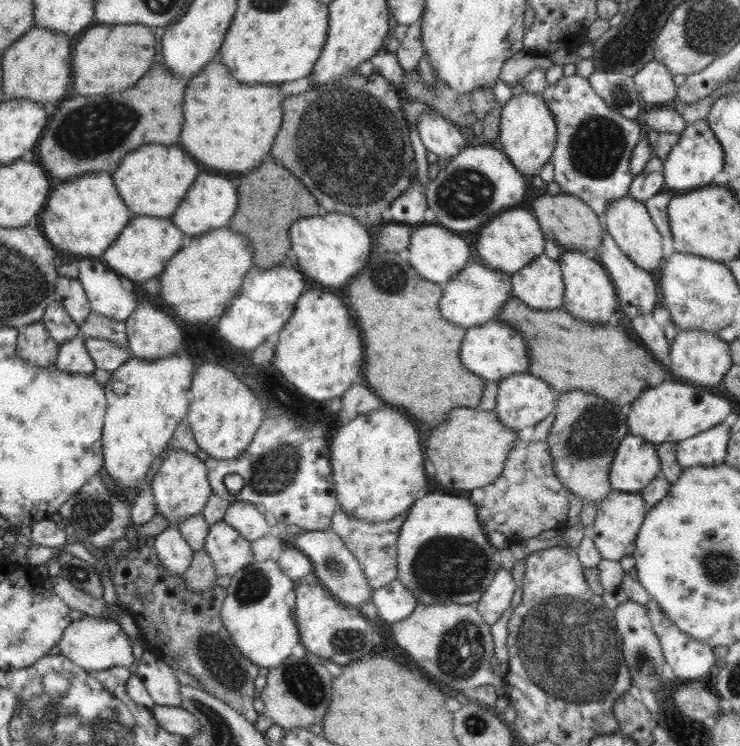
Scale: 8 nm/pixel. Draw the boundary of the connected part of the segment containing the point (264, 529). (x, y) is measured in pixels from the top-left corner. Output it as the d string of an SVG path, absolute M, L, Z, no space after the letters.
M236 501L229 503L223 520L235 528L246 540L250 542L270 534L270 525L266 522L265 515L256 507Z

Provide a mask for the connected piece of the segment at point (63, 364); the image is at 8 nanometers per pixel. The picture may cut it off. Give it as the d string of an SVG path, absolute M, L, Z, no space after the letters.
M79 333L60 345L55 365L60 371L78 374L93 374L97 369L86 349L86 336Z

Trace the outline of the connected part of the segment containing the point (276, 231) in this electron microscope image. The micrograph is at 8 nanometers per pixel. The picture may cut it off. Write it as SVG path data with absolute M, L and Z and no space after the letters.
M266 159L258 168L245 173L237 186L239 203L228 224L230 230L246 235L253 247L255 266L270 269L281 264L291 248L289 228L294 221L308 216L324 216L324 210L310 191L287 168Z

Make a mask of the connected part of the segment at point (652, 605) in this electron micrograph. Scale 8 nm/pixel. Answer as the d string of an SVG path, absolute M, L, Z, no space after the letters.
M651 598L647 602L646 607L649 617L651 618L650 622L652 628L660 639L665 662L670 664L678 681L701 681L703 678L706 678L706 676L709 676L715 668L713 648L709 647L708 644L704 644L688 636L688 633L682 632L676 627L667 617L667 614L658 606L656 600Z

